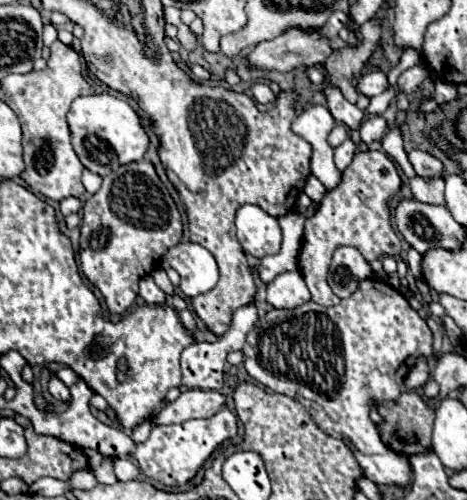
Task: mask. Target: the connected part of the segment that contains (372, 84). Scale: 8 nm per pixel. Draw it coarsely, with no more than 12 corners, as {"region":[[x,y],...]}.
{"region":[[379,69],[359,79],[359,93],[381,95],[389,87]]}

